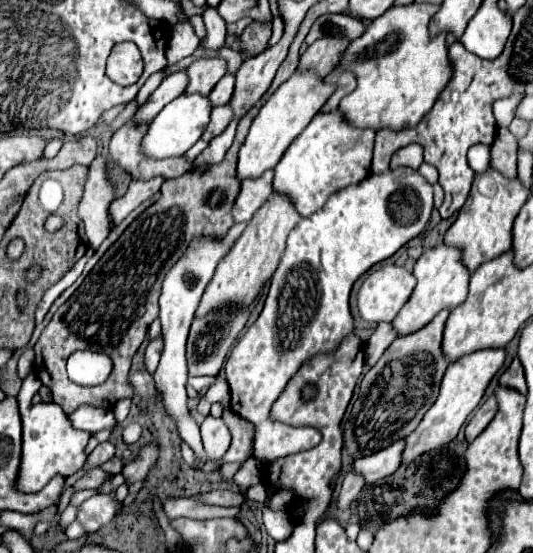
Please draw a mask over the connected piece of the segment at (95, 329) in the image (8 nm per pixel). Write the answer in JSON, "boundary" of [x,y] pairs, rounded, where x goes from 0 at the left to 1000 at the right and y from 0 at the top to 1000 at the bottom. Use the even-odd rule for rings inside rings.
{"boundary":[[[493,174],[448,221],[445,228],[445,246],[437,264],[430,268],[422,289],[415,297],[403,300],[388,300],[377,307],[362,307],[355,315],[343,315],[340,322],[325,322],[325,325],[310,325],[302,336],[302,358],[280,373],[261,394],[253,394],[242,412],[227,423],[227,430],[193,459],[193,467],[178,477],[178,485],[163,495],[163,503],[156,506],[156,514],[144,521],[144,528],[103,564],[99,579],[92,582],[92,590],[81,597],[81,604],[73,608],[69,622],[66,622],[66,658],[62,658],[62,673],[66,680],[96,702],[99,709],[99,727],[107,727],[126,749],[137,749],[137,741],[144,741],[144,734],[167,731],[167,734],[197,734],[197,727],[205,727],[208,734],[227,723],[227,720],[246,720],[250,705],[246,694],[238,687],[238,673],[246,662],[246,647],[257,637],[257,629],[265,626],[276,590],[295,575],[298,568],[298,532],[302,532],[302,510],[310,503],[310,495],[317,492],[317,485],[336,470],[336,463],[347,456],[355,434],[362,427],[377,427],[377,423],[396,423],[396,427],[418,427],[422,416],[430,416],[437,409],[437,394],[433,394],[433,373],[448,351],[448,329],[441,318],[441,300],[445,300],[445,275],[448,264],[456,260],[463,235],[475,221],[475,213],[482,210],[486,195],[501,184],[501,177]],[[144,629],[167,629],[167,633],[182,633],[182,637],[197,637],[208,651],[212,651],[212,673],[205,676],[205,684],[174,702],[156,702],[144,698],[141,691],[133,691],[126,684],[122,673],[122,655],[129,647],[129,640]]]}

